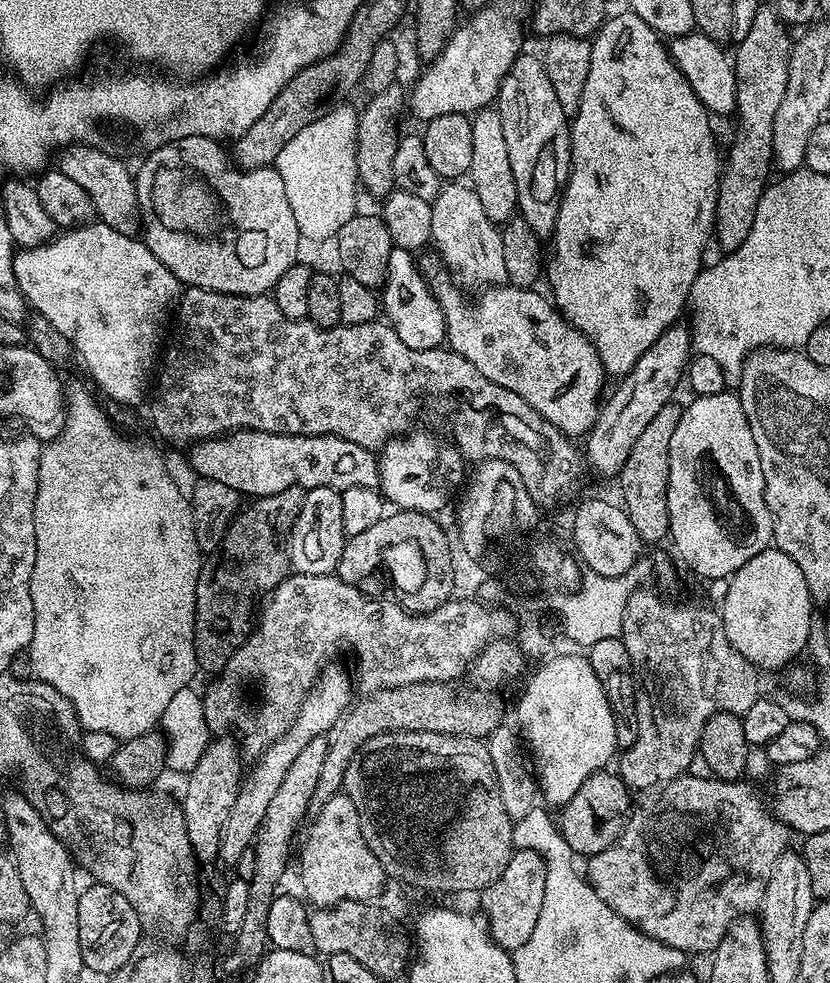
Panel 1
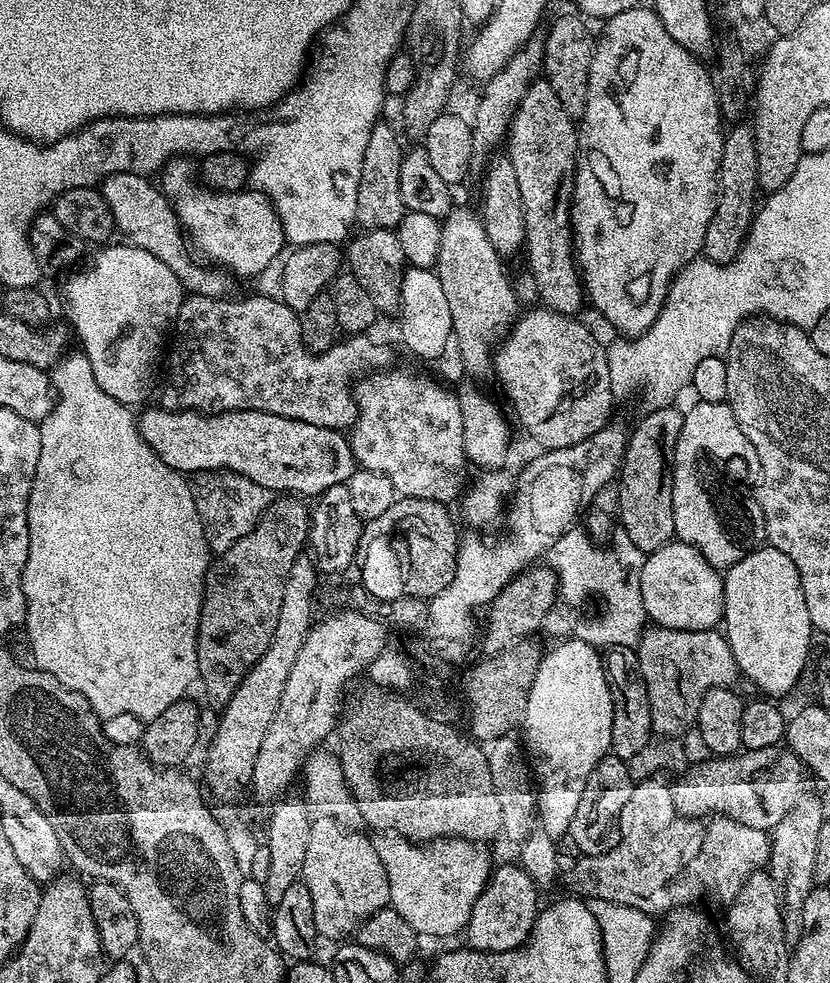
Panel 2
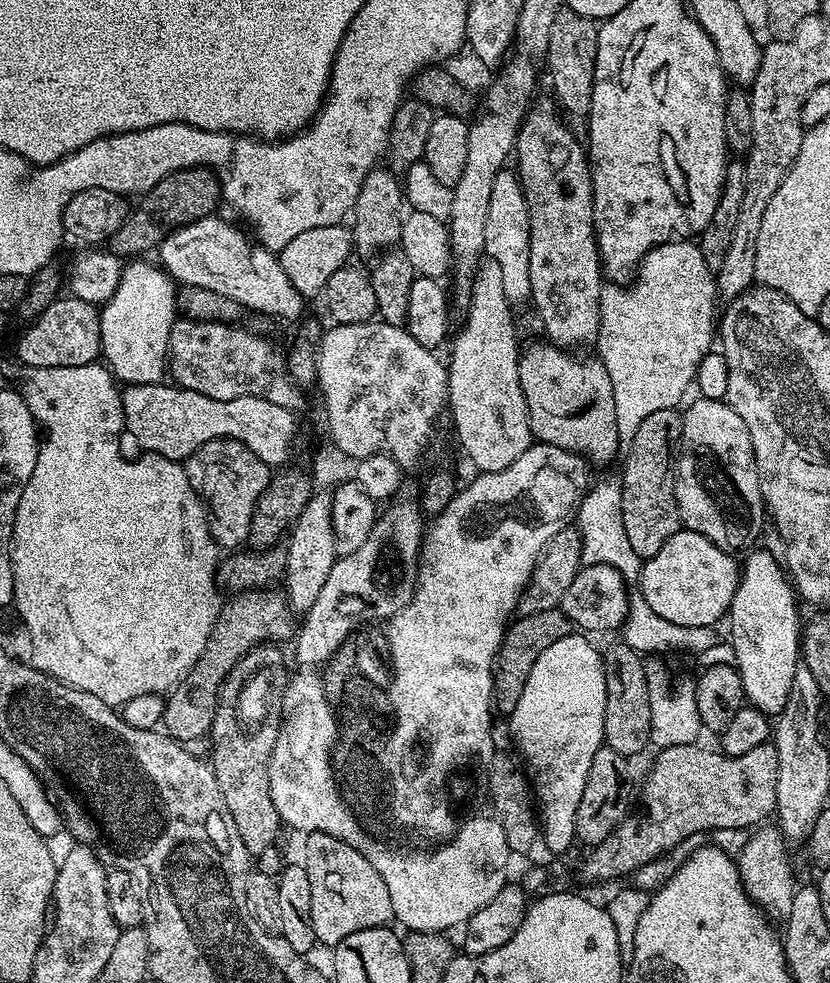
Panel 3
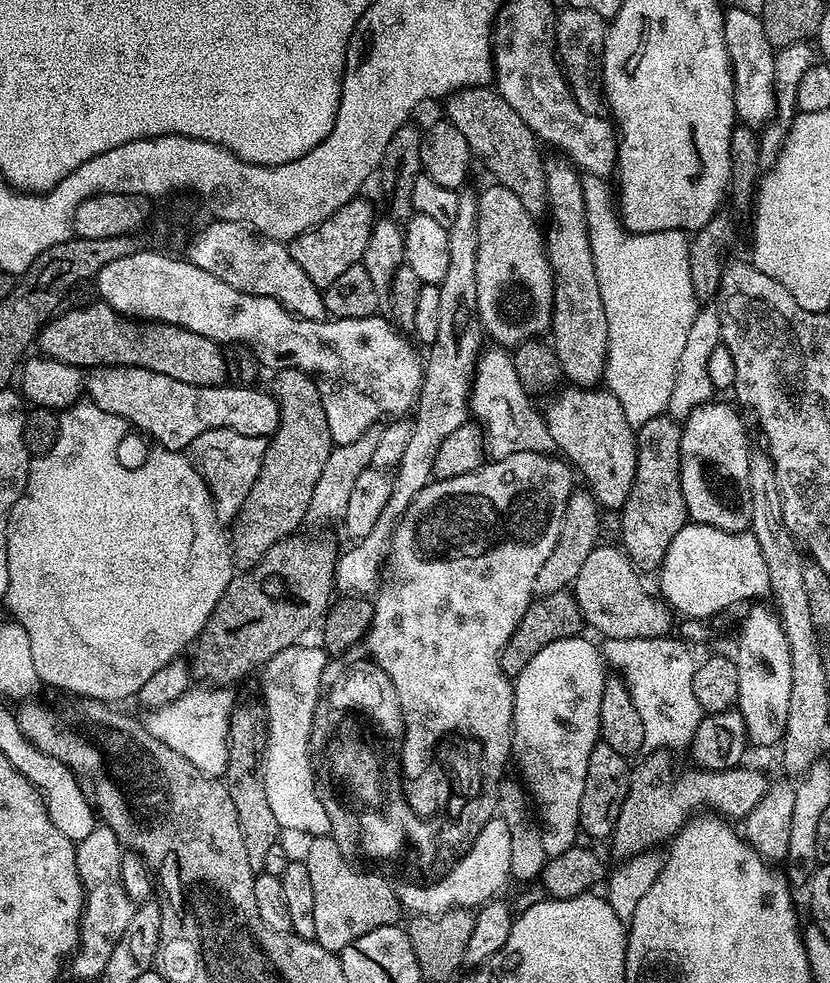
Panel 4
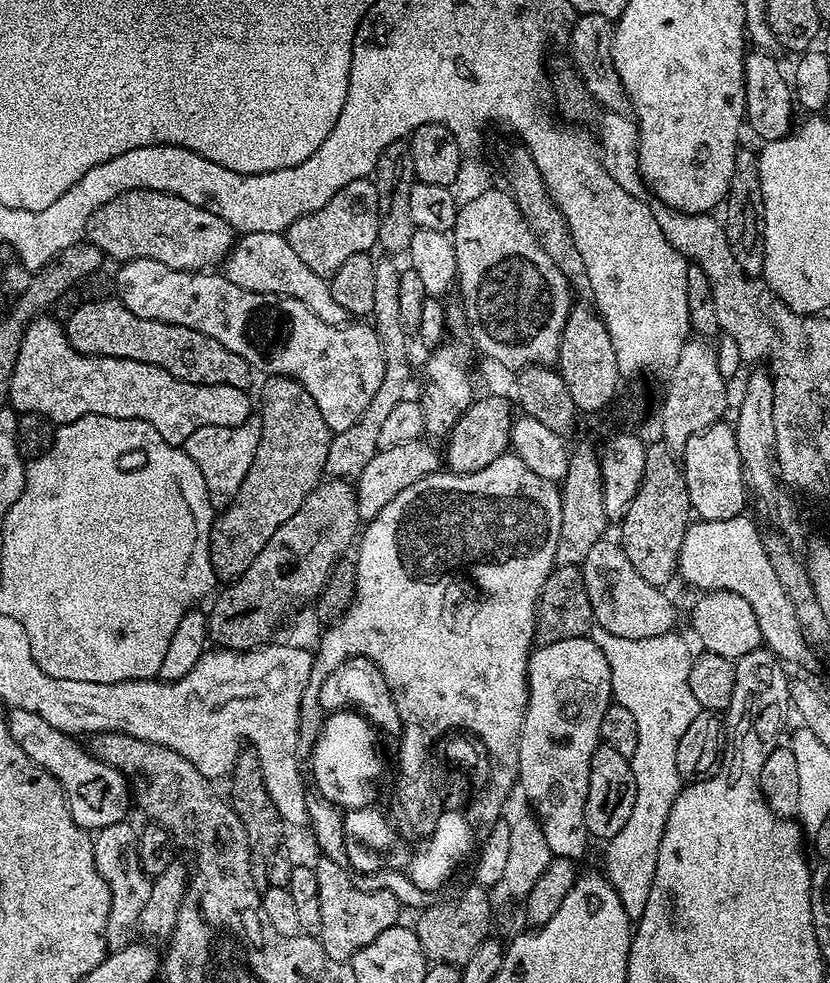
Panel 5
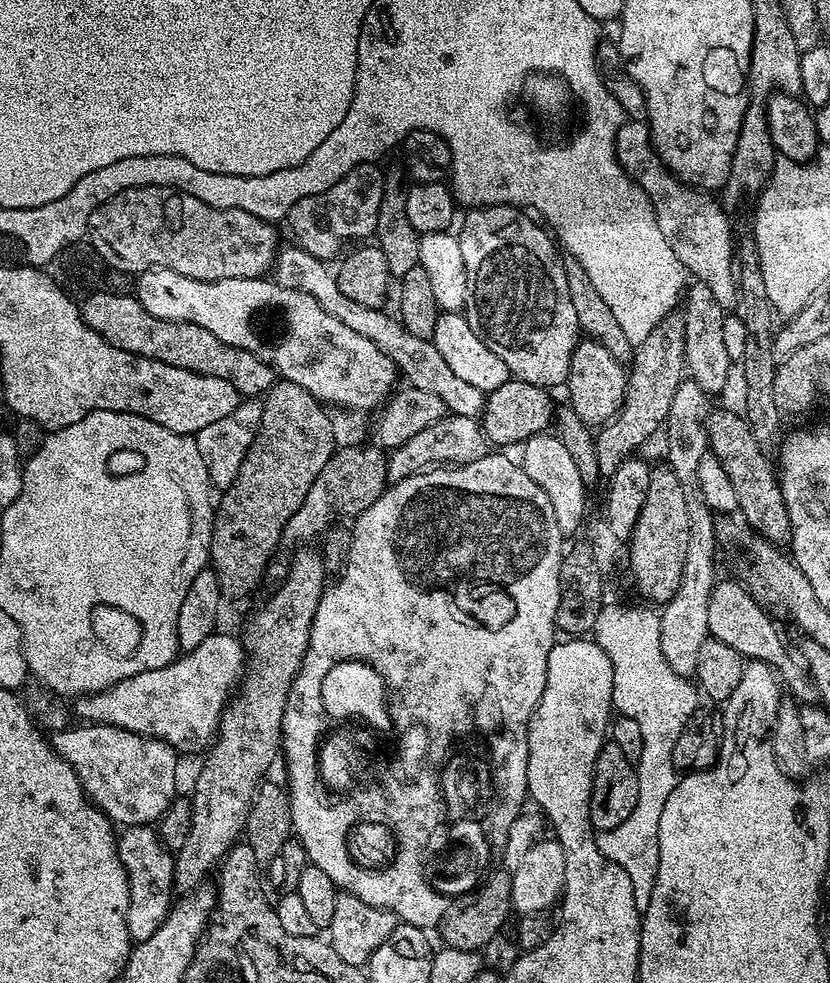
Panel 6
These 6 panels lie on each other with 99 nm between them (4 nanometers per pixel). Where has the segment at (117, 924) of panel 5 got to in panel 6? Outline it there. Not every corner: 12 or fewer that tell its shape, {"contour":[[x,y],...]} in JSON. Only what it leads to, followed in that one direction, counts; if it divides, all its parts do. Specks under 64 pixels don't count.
{"contour":[[147,824],[117,835],[133,941],[174,903],[174,856]]}

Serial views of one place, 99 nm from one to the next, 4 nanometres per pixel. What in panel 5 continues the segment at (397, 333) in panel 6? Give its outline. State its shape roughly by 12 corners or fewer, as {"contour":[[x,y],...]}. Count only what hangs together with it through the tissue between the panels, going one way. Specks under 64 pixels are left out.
{"contour":[[243,233],[222,265],[242,290],[294,298],[349,323],[331,283],[287,235]]}

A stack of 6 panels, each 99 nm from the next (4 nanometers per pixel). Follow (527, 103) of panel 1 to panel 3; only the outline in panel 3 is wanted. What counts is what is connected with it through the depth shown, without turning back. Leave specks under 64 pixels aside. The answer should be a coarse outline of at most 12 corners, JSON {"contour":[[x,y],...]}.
{"contour":[[533,103],[515,171],[530,304],[556,347],[595,345],[602,265],[583,143]]}

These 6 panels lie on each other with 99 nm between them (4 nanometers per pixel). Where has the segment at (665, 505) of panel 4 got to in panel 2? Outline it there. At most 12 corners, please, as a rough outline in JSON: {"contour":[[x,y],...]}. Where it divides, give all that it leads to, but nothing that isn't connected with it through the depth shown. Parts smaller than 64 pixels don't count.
{"contour":[[652,408],[620,463],[619,527],[647,554],[675,537],[684,412]]}

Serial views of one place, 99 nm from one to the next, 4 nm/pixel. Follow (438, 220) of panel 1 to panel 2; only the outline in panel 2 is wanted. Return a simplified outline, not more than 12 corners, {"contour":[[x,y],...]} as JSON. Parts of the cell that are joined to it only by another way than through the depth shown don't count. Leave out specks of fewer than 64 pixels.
{"contour":[[443,217],[434,271],[454,348],[489,375],[518,316],[505,261],[483,219]]}

